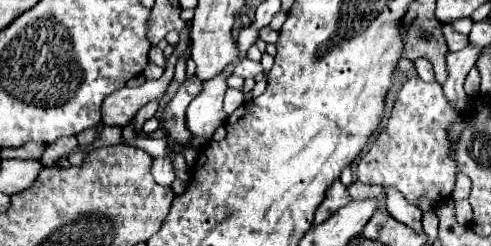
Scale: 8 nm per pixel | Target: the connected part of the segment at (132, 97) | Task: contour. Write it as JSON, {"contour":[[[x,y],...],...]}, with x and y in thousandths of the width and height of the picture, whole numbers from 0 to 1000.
{"contour":[[[389,85],[379,89],[379,102],[365,130],[367,163],[350,232],[338,248],[338,280],[334,305],[326,321],[314,329],[297,329],[285,354],[253,354],[240,362],[236,378],[220,386],[208,419],[208,500],[212,508],[240,508],[253,516],[301,411],[318,411],[338,378],[338,354],[346,346],[350,313],[354,313],[354,272],[358,272],[358,240],[367,224],[367,207],[383,191],[387,159],[387,102]]]}

